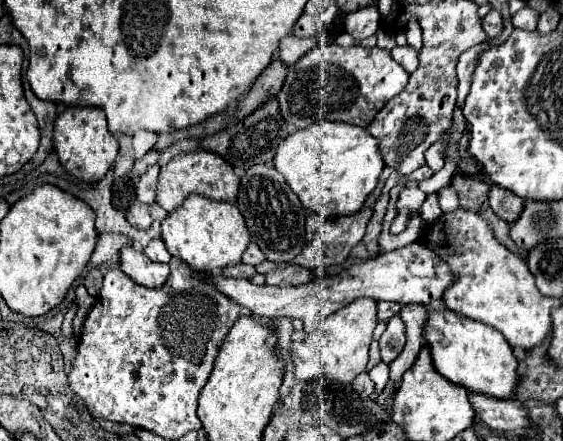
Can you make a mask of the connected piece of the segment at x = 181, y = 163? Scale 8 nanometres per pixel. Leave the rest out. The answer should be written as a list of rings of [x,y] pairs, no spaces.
[[[192,151],[192,153],[176,155],[168,165],[160,169],[156,203],[166,213],[172,213],[192,193],[214,199],[214,201],[234,201],[238,195],[238,185],[240,185],[240,179],[236,177],[234,169],[224,159],[218,159],[218,155],[212,155],[210,151]]]

